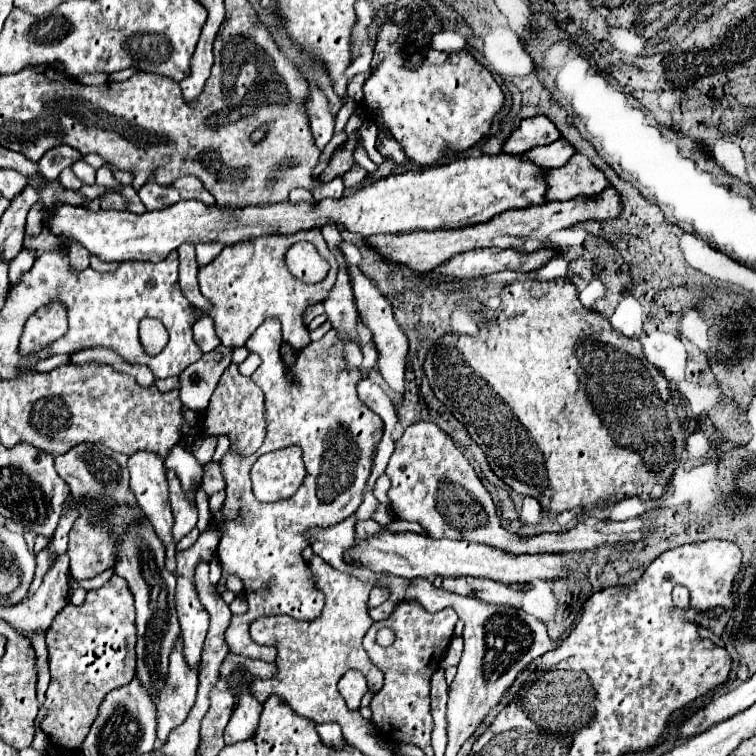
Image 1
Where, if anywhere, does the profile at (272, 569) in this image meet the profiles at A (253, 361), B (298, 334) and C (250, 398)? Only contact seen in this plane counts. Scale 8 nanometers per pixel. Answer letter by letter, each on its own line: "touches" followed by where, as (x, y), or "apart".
A: touches (259, 365)
B: touches (262, 322)
C: touches (264, 417)

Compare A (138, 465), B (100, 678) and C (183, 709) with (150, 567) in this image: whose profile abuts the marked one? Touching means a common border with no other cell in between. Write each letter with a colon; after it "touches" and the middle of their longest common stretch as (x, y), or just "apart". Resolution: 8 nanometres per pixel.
A: touches (156, 532)
B: touches (134, 619)
C: touches (168, 670)

